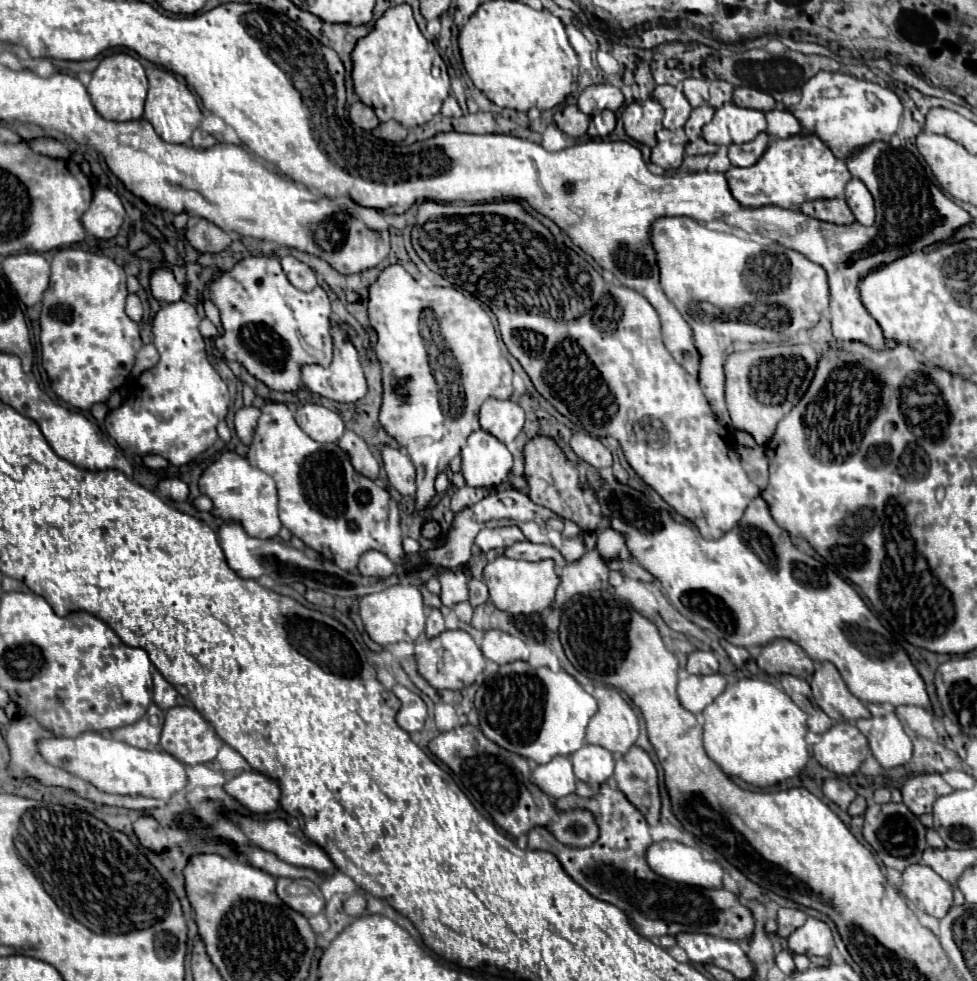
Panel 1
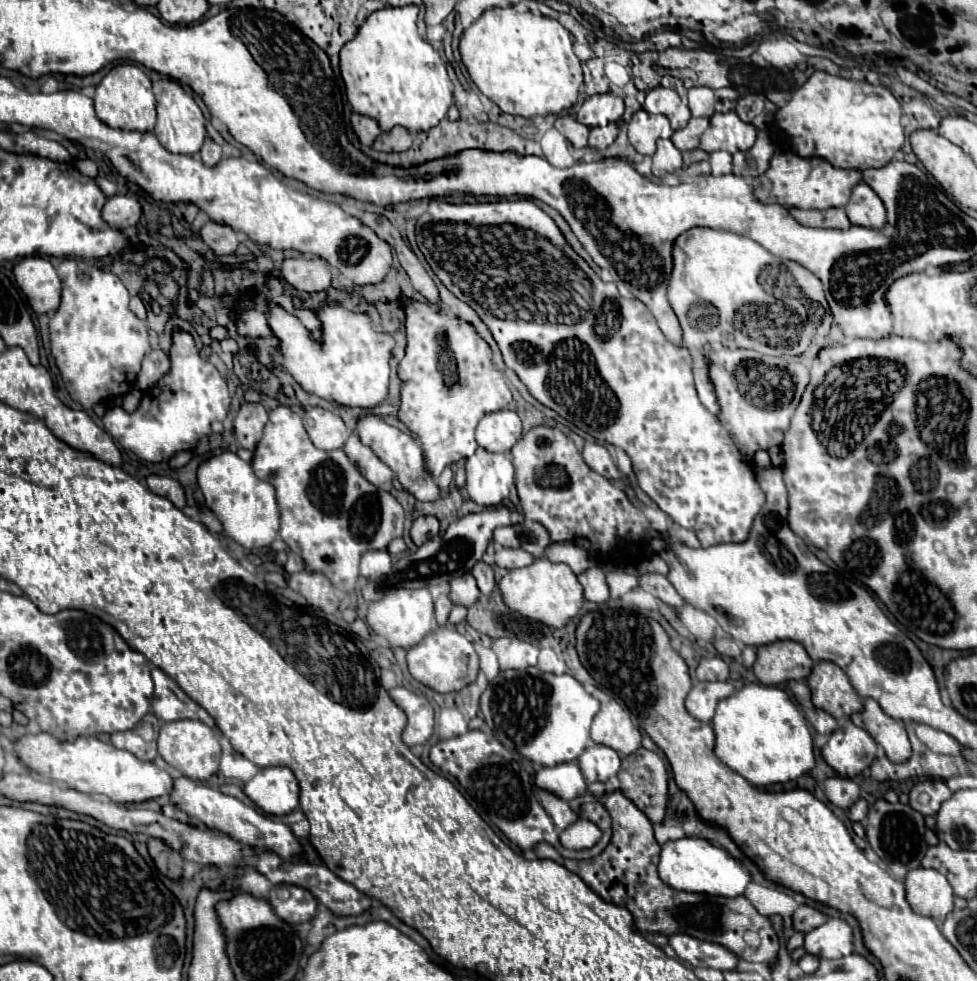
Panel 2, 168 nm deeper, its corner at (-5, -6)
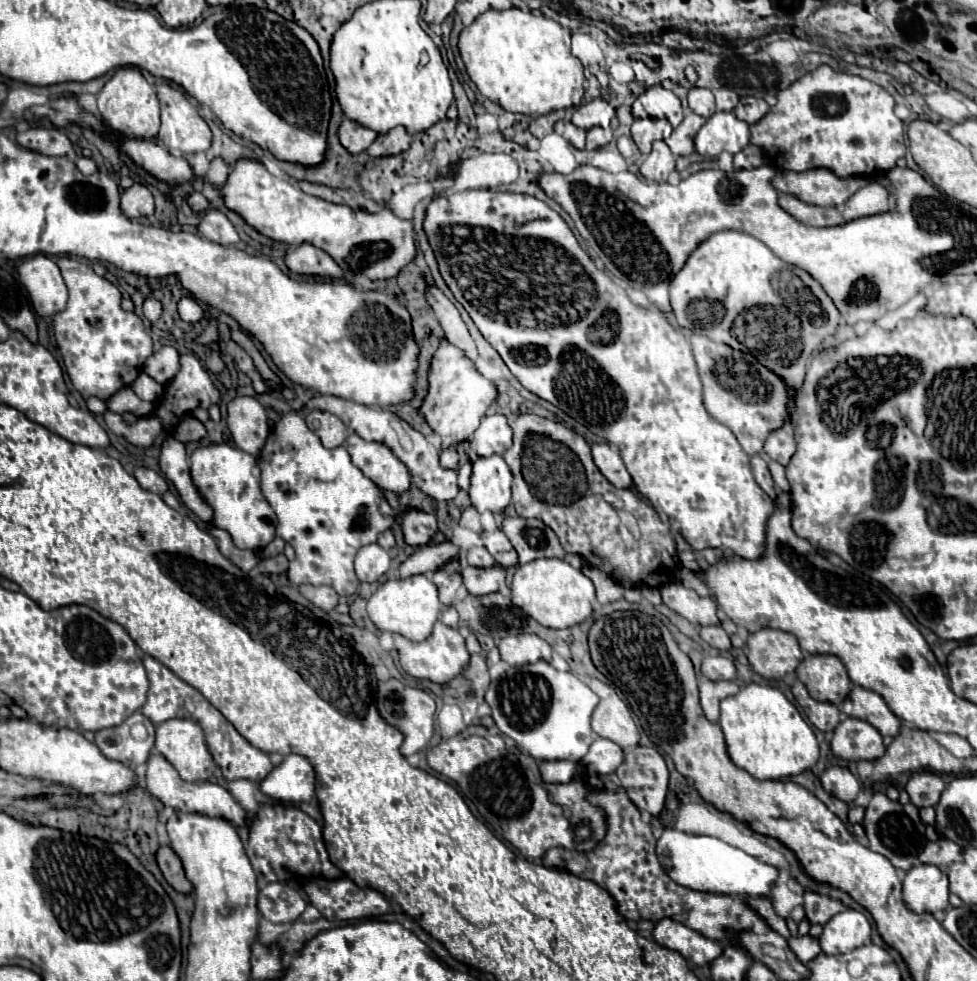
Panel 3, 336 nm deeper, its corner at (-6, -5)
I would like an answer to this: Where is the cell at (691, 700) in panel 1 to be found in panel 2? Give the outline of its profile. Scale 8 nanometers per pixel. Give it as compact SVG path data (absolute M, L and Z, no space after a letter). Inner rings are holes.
M697 682L687 694L687 712L701 722L711 722L717 702L733 692L735 688L731 682Z

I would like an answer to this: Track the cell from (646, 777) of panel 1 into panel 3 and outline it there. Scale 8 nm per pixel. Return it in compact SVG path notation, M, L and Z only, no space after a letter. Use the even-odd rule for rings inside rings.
M638 747L626 753L616 775L638 809L658 815L668 789L668 769L664 757L654 747Z

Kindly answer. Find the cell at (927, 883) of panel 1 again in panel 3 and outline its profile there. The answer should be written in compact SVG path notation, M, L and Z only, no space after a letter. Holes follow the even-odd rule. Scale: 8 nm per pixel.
M916 865L902 881L902 899L914 913L936 913L948 907L948 877L936 865Z

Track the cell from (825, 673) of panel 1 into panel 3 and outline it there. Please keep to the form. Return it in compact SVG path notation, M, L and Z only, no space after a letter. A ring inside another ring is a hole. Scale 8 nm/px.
M808 655L800 661L796 677L806 685L810 697L840 705L850 693L852 681L836 655Z

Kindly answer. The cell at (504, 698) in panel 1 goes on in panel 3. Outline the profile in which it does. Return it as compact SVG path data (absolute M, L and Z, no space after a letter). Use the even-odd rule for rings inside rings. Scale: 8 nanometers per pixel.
M544 659L532 665L510 667L504 677L490 683L486 703L492 707L492 719L500 733L514 739L518 747L538 761L566 759L578 763L600 737L592 729L592 711L598 705L598 695L574 673L556 671Z

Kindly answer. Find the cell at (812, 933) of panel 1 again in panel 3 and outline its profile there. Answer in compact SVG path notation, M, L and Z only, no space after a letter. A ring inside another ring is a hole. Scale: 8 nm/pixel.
M846 909L834 915L820 935L820 947L828 955L850 953L852 949L870 943L870 921L856 909Z

